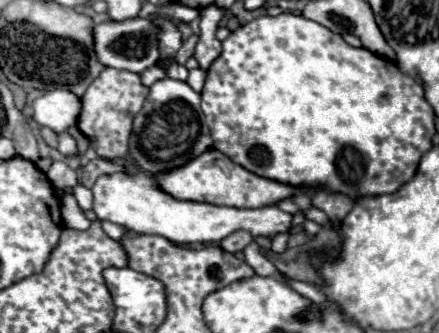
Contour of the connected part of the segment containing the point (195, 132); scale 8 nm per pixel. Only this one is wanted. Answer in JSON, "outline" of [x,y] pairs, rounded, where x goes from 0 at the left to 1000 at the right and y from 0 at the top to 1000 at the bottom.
{"outline":[[[374,234],[351,246],[342,258],[342,288],[305,354],[296,408],[296,468],[314,498],[342,523],[364,523],[433,486],[474,444],[483,444],[483,414],[456,324],[456,282],[410,240]]]}

